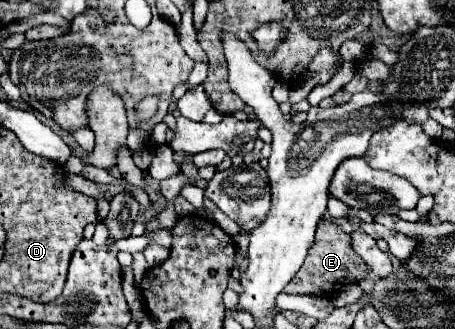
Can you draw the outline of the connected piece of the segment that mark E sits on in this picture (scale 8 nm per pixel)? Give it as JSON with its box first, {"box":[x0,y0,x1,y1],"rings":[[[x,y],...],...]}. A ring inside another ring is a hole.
{"box":[284,223,368,299],"rings":[[[318,223],[316,229],[316,239],[314,245],[300,267],[300,271],[294,275],[294,279],[284,287],[286,293],[294,295],[318,295],[318,297],[328,297],[332,299],[338,293],[338,287],[348,285],[348,283],[358,283],[368,277],[368,265],[362,261],[360,255],[352,251],[350,237],[340,231],[340,227],[332,227],[332,223]]]}

